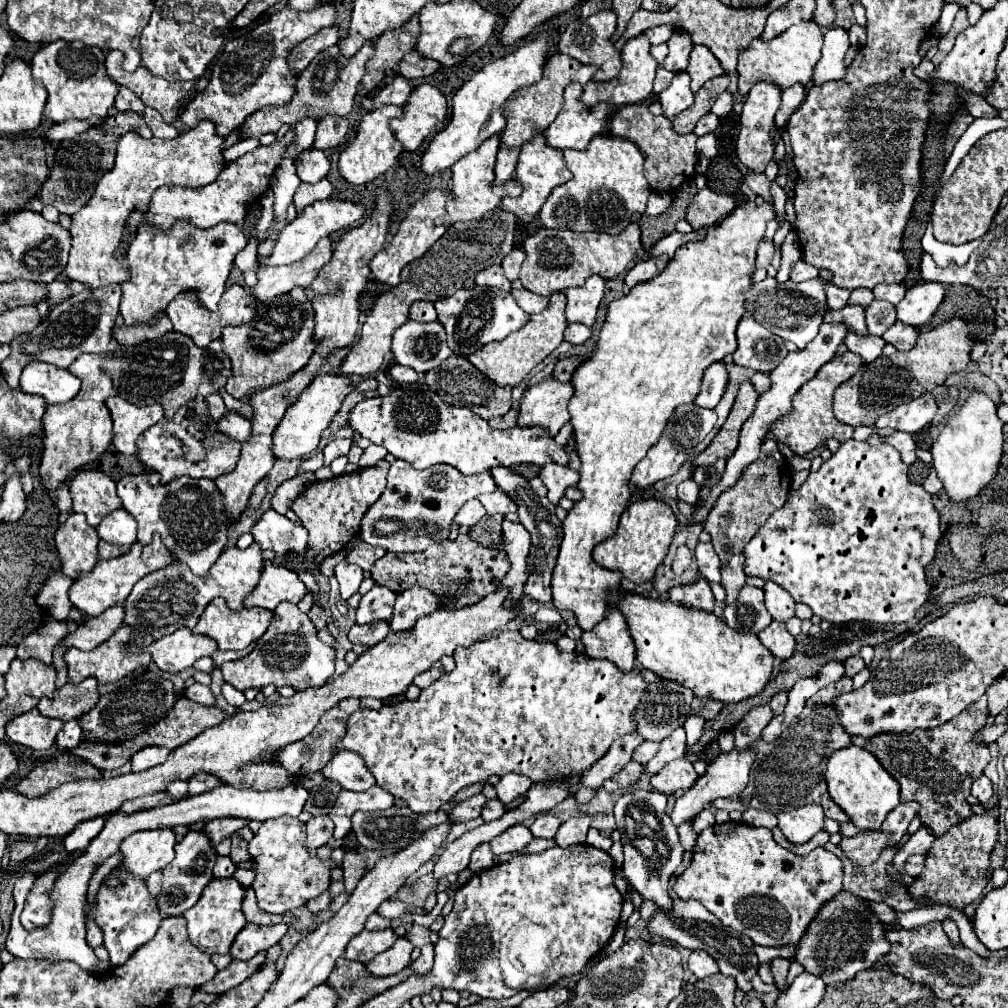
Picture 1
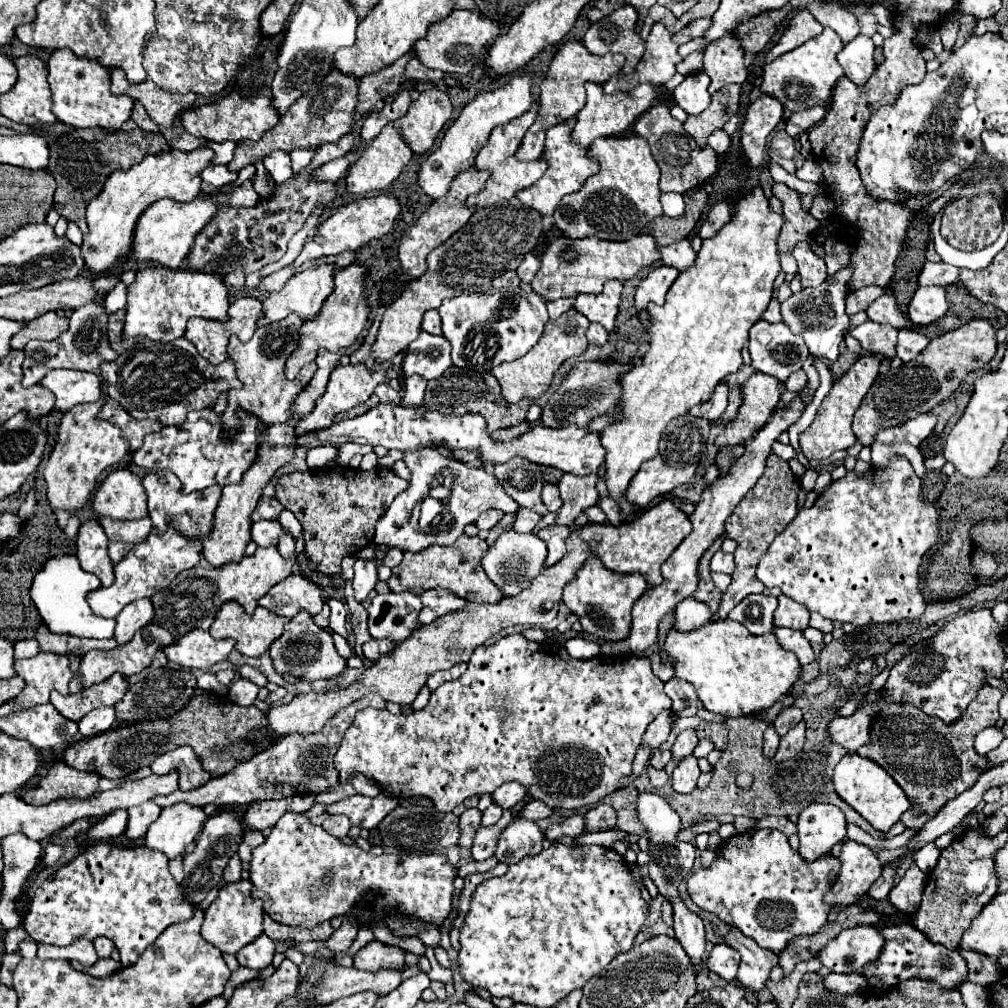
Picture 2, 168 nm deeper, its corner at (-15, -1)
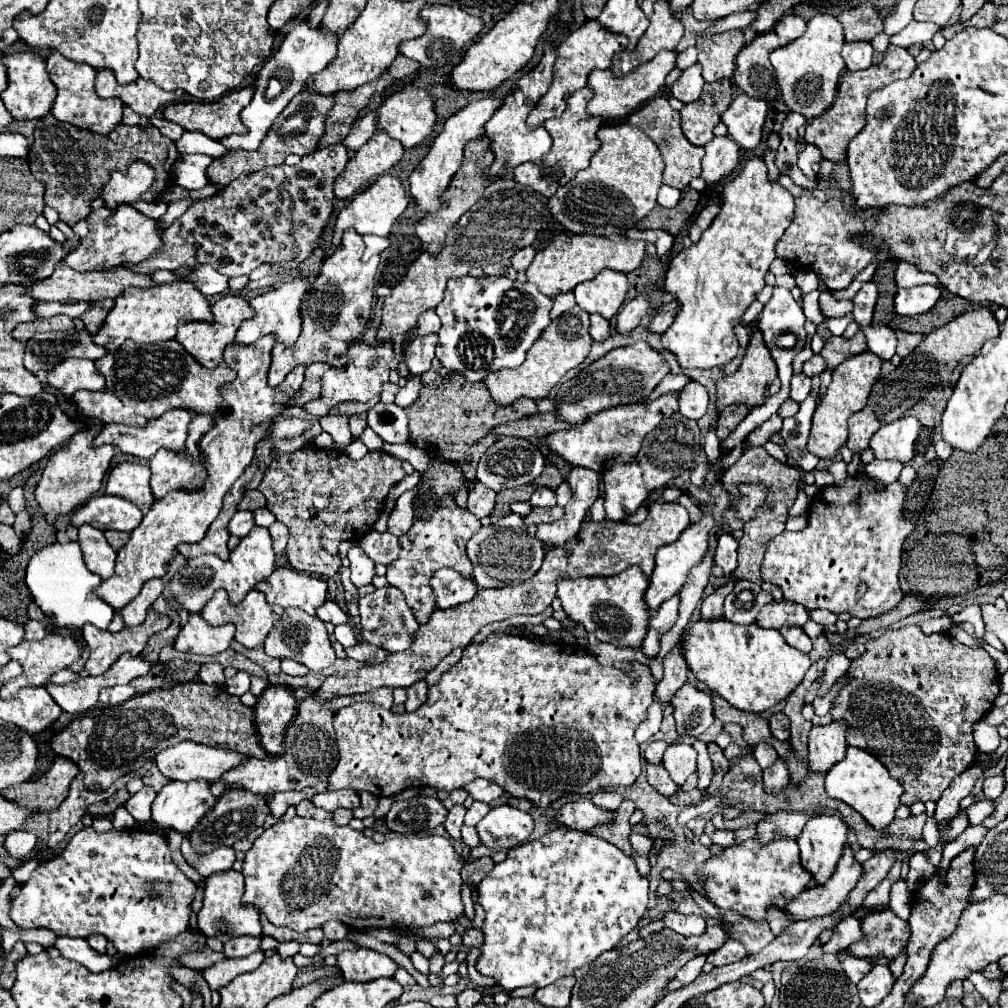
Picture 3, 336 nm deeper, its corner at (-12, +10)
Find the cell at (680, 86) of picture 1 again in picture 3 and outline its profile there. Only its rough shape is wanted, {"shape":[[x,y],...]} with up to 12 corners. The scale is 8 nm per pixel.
{"shape":[[702,68],[682,70],[672,84],[672,96],[680,102],[696,102],[704,86]]}

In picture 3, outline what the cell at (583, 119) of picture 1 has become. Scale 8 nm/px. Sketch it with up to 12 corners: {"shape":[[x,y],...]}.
{"shape":[[676,52],[626,76],[592,70],[588,114],[626,118],[664,86]]}

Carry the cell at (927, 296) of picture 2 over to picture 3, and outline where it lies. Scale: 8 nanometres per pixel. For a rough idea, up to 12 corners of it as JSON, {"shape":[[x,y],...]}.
{"shape":[[938,286],[898,290],[894,312],[916,316],[940,298]]}

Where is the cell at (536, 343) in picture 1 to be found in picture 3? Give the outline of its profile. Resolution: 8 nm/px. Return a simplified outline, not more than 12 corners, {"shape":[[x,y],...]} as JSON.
{"shape":[[576,306],[520,368],[484,380],[492,400],[546,398],[588,356],[588,312]]}

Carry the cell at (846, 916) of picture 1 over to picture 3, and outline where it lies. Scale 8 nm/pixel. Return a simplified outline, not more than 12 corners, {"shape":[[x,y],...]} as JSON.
{"shape":[[844,918],[824,946],[824,952],[838,954],[860,940],[860,920]]}

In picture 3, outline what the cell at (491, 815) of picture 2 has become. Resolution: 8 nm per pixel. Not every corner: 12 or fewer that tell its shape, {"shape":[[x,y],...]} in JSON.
{"shape":[[474,802],[464,816],[466,826],[476,826],[490,806]]}

